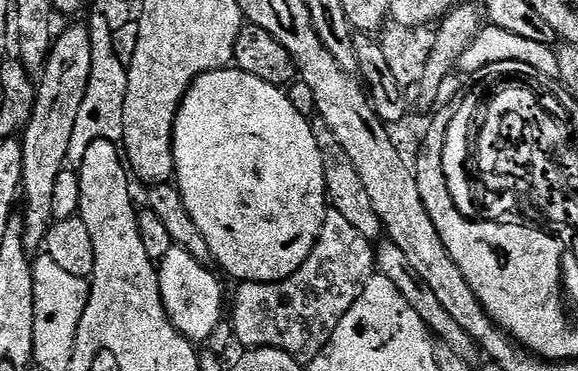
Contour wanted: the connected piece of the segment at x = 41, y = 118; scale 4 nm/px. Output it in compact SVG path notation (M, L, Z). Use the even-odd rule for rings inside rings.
M86 25L71 26L51 43L50 54L41 69L43 79L37 82L35 107L31 119L21 131L23 149L23 180L21 206L23 211L23 246L29 252L42 247L47 228L53 221L53 184L68 165L69 140L80 111L81 100L91 71L91 31Z

